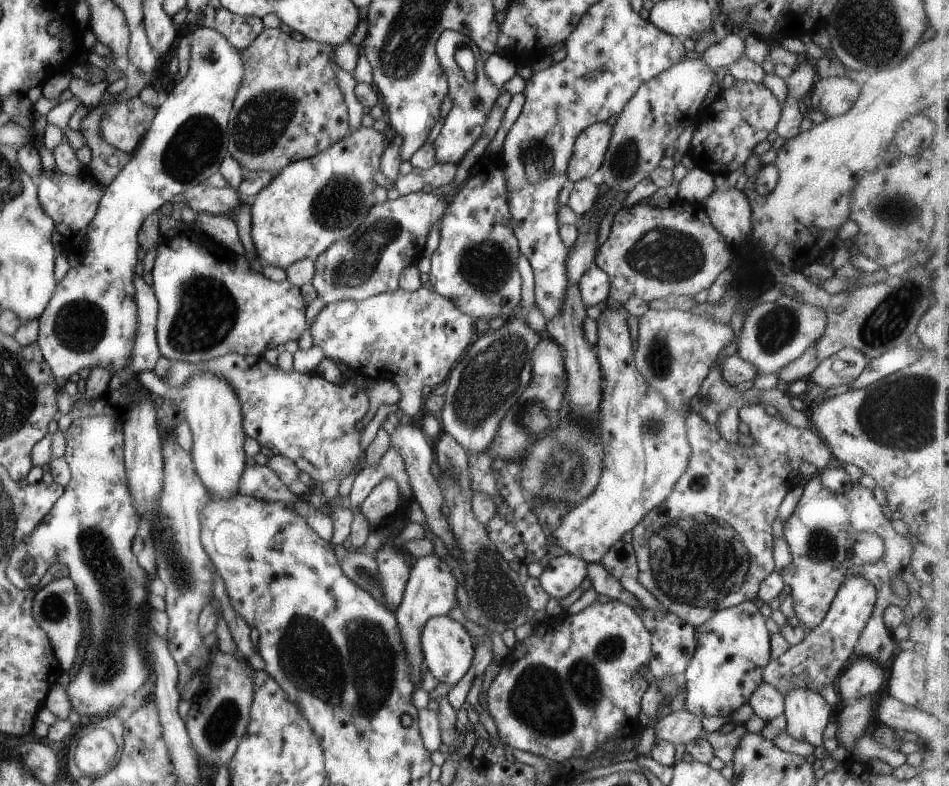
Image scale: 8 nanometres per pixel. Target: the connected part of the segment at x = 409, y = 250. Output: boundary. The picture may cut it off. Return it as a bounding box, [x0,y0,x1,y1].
[311,93,511,305]

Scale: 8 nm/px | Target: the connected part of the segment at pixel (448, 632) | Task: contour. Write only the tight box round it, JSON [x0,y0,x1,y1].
[421,615,475,686]

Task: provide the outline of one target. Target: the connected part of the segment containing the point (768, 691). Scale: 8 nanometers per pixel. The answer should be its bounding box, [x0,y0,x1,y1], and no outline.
[749,680,785,724]

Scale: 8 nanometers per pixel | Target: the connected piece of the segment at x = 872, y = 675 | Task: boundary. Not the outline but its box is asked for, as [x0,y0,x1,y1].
[836,658,886,702]

